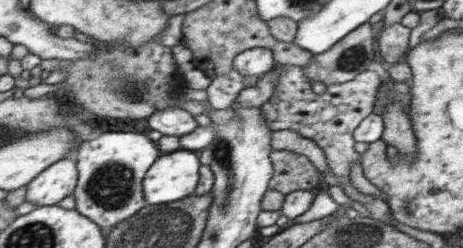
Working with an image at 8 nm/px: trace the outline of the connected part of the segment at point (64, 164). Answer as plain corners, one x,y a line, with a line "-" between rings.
63,158
39,173
27,186
25,201
40,206
51,206
75,188
75,160

